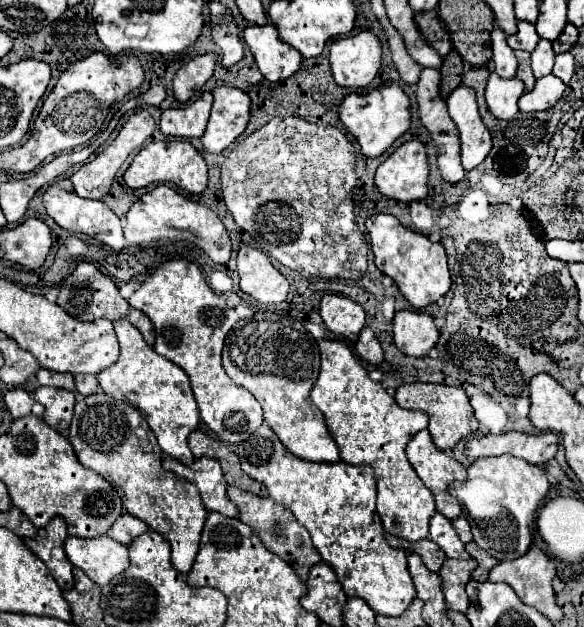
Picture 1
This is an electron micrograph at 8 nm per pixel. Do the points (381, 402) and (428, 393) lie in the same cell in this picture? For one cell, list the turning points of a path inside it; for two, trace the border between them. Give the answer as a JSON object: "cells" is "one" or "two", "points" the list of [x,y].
{"cells":"two","points":[[394,398],[401,408],[406,408],[407,410],[422,410],[423,412],[425,412],[425,414],[429,416],[429,425],[427,426],[427,429]]}

